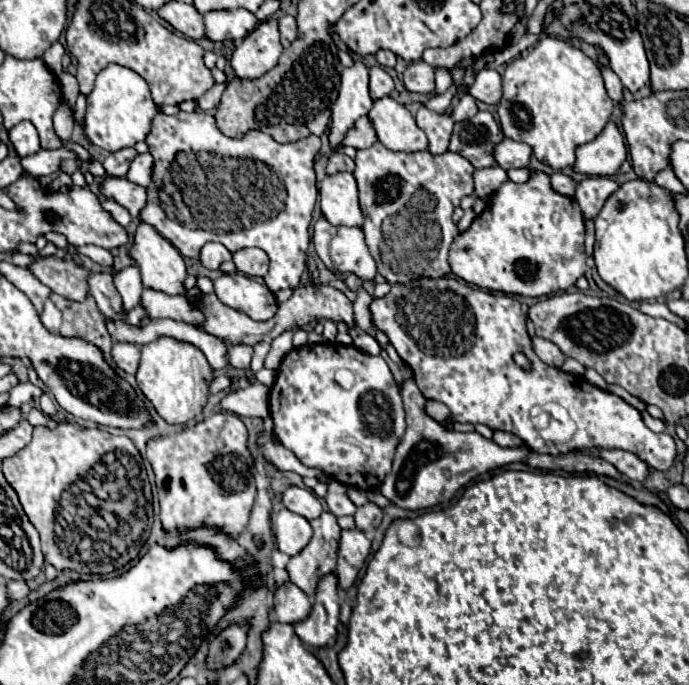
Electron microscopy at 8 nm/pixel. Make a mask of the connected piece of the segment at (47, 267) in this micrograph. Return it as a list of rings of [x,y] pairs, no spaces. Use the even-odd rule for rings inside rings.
[[[55,255],[35,257],[27,269],[53,293],[71,301],[85,301],[89,291],[89,271],[85,267],[75,265],[71,259],[59,259]]]

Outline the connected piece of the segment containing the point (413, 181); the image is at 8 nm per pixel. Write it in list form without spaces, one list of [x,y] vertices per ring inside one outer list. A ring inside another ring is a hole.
[[[375,143],[369,149],[357,151],[353,177],[359,187],[359,203],[365,215],[361,229],[365,233],[365,243],[373,259],[377,261],[377,271],[389,283],[409,283],[419,277],[445,277],[451,273],[447,253],[453,239],[459,235],[459,229],[451,221],[451,215],[453,209],[459,207],[459,201],[465,195],[473,193],[473,171],[473,165],[465,157],[459,157],[451,151],[445,151],[443,155],[433,155],[429,151],[399,153],[387,149],[383,143]]]

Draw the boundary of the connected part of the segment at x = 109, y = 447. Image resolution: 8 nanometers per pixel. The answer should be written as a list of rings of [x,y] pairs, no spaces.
[[[59,423],[53,431],[47,427],[35,427],[31,443],[23,447],[17,455],[3,459],[3,467],[1,467],[3,475],[9,481],[9,485],[15,489],[25,515],[29,517],[33,527],[39,531],[45,563],[53,565],[59,571],[73,569],[83,575],[89,575],[87,563],[83,563],[77,557],[65,557],[55,543],[53,527],[55,527],[61,495],[65,489],[69,489],[69,485],[73,485],[79,477],[83,477],[95,463],[99,463],[105,453],[115,453],[115,451],[127,453],[137,461],[141,459],[143,463],[139,451],[127,437],[117,437],[101,429],[83,429],[71,423]]]

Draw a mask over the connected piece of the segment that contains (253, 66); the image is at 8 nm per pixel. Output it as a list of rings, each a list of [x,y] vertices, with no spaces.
[[[267,19],[255,27],[233,51],[231,67],[241,79],[257,79],[279,61],[283,47],[279,43],[277,19]]]

